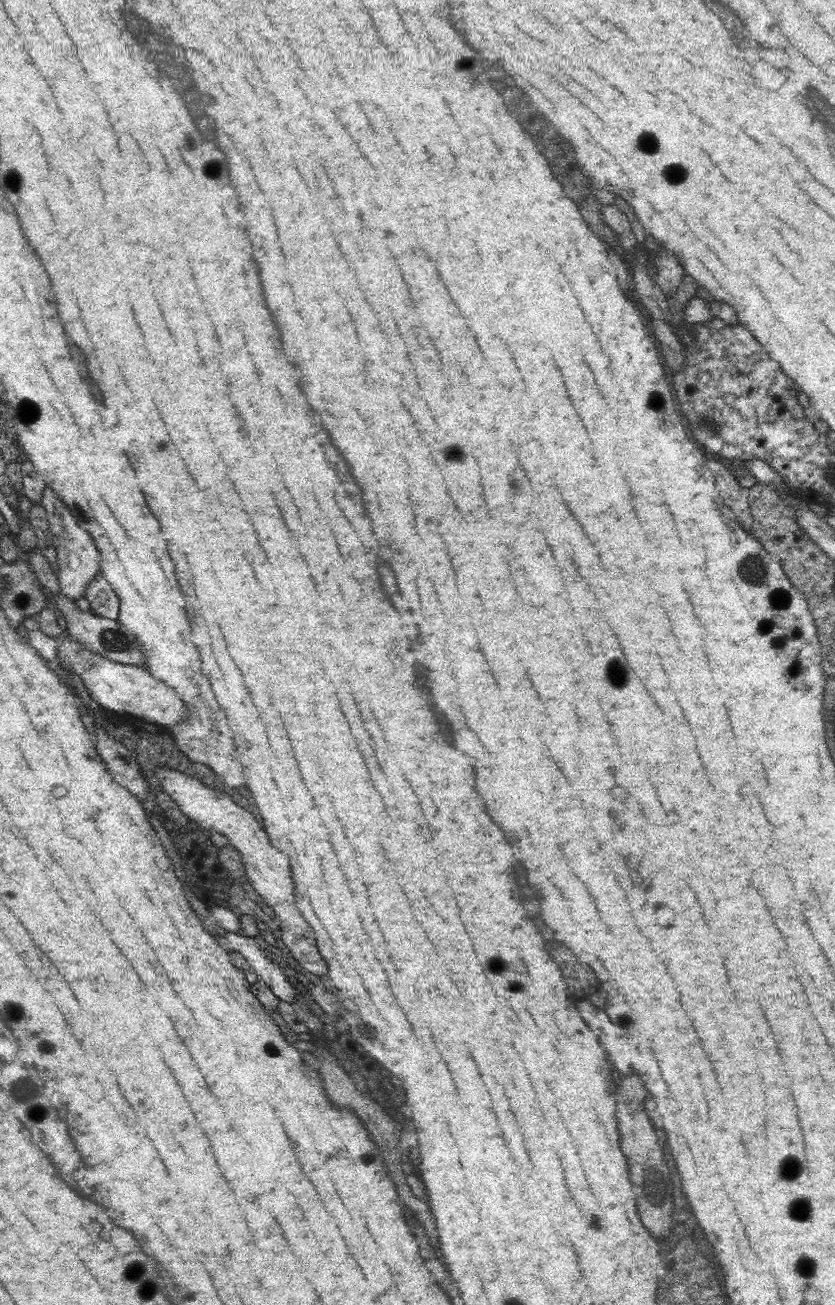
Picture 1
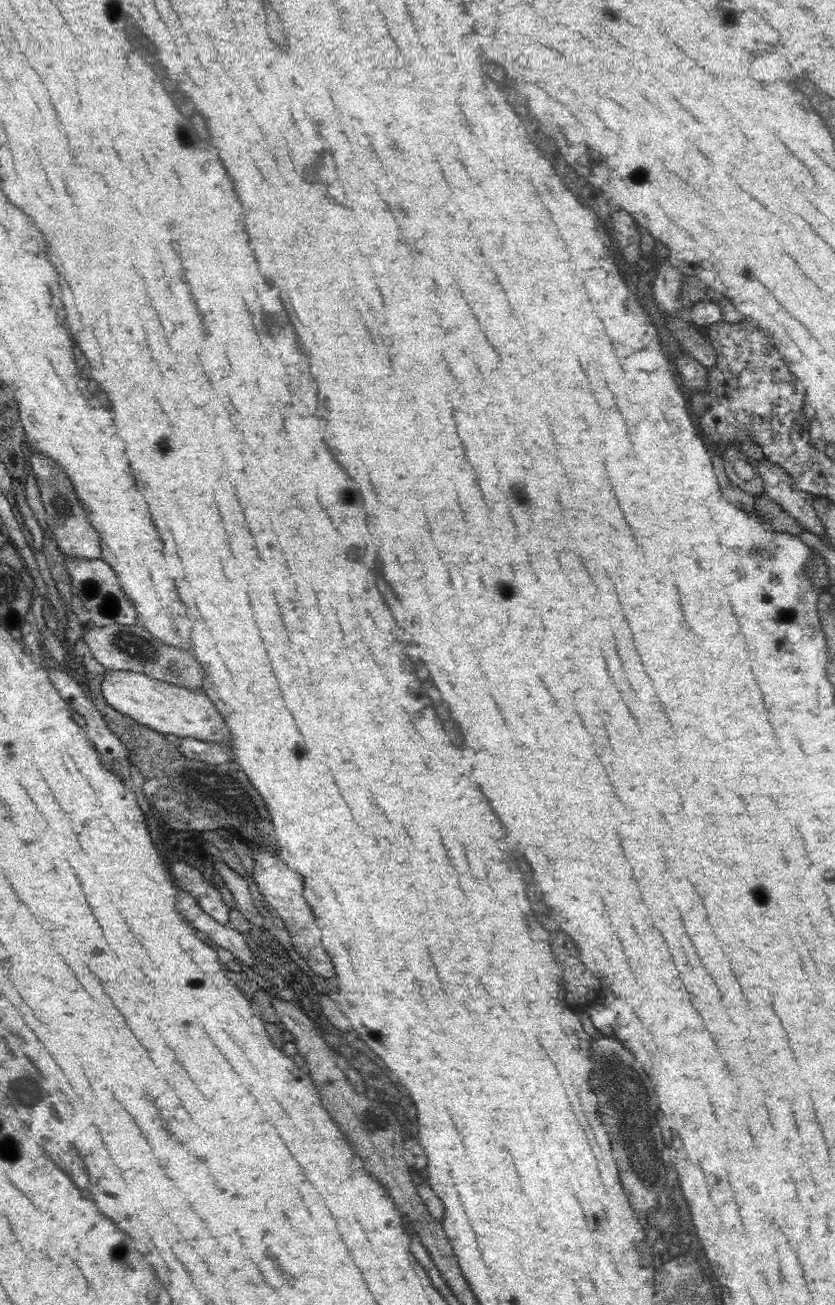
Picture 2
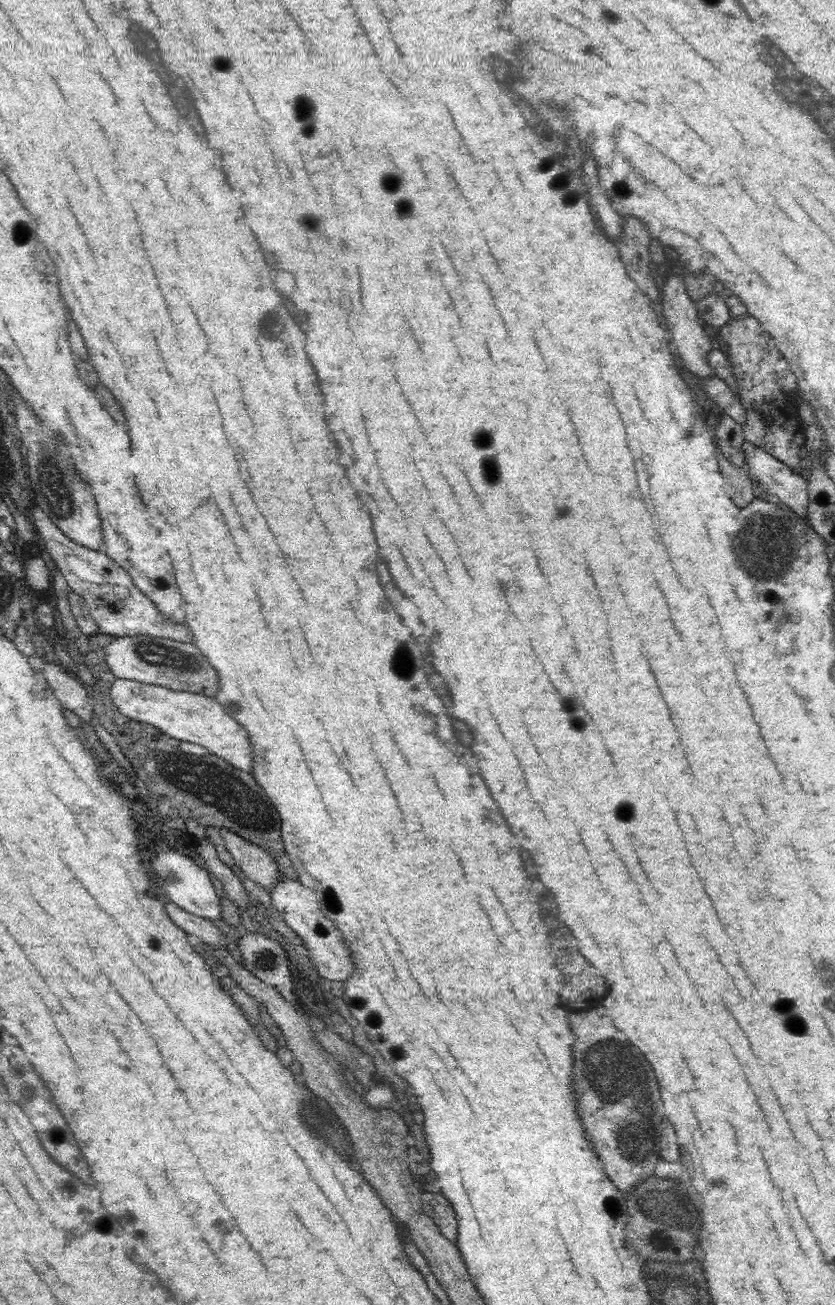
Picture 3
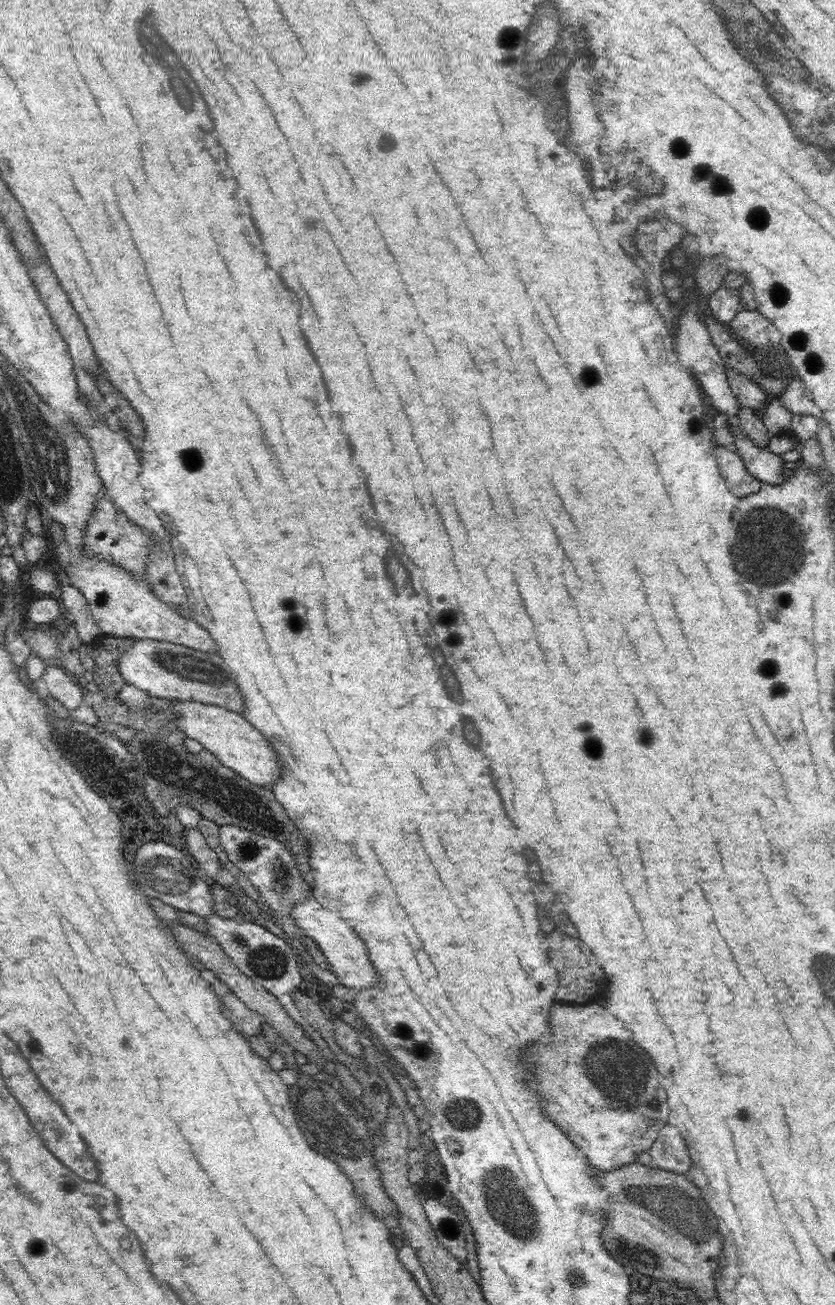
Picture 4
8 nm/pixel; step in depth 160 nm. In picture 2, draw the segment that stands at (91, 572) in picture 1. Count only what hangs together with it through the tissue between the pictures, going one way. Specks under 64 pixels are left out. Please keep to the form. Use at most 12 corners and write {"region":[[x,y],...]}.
{"region":[[30,446],[47,526],[70,558],[101,558],[68,476]]}

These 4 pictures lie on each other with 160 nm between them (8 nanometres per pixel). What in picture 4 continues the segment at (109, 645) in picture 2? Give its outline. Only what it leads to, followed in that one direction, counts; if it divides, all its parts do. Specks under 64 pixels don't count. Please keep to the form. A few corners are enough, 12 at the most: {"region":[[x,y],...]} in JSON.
{"region":[[136,639],[126,683],[157,698],[243,714],[218,653]]}

